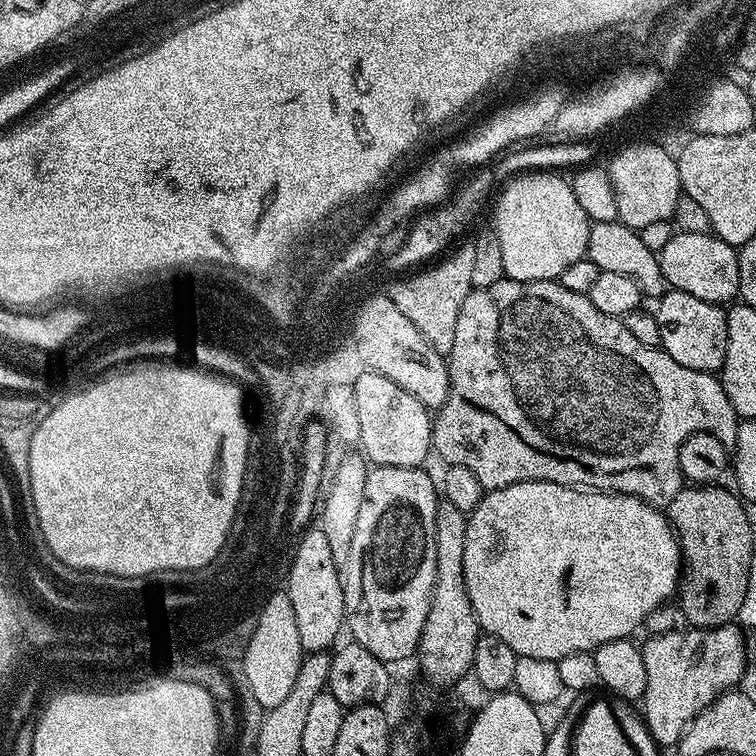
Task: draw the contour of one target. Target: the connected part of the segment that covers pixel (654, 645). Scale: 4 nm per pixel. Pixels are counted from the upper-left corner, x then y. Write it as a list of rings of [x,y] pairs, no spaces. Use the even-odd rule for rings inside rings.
[[[735,623],[720,628],[689,627],[687,631],[648,636],[645,641],[642,662],[646,662],[646,690],[642,715],[657,744],[676,746],[698,713],[706,710],[723,692],[739,685],[736,683],[748,668],[750,644]]]

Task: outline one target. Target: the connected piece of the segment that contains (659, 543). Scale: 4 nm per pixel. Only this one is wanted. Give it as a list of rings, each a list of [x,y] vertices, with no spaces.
[[[535,480],[534,482],[518,482],[514,486],[506,486],[505,488],[493,488],[485,491],[482,502],[478,502],[478,506],[473,512],[467,513],[468,525],[466,526],[466,551],[462,558],[462,566],[464,567],[464,581],[466,582],[466,590],[470,598],[470,606],[474,606],[474,614],[478,618],[481,629],[487,635],[494,638],[502,638],[502,642],[506,642],[506,646],[510,646],[510,650],[516,652],[517,657],[525,656],[526,658],[561,660],[566,658],[566,654],[578,654],[579,652],[595,653],[596,649],[601,648],[606,642],[611,640],[627,640],[633,634],[635,628],[639,629],[643,625],[644,620],[649,616],[655,608],[661,608],[663,604],[669,603],[677,595],[680,587],[680,573],[682,571],[682,557],[680,554],[680,541],[676,538],[676,532],[672,528],[672,523],[668,521],[667,515],[663,511],[657,510],[653,504],[648,504],[644,500],[639,500],[636,496],[627,496],[621,492],[598,492],[595,490],[585,490],[582,488],[572,488],[569,484],[555,484],[554,482],[546,482],[545,480]]]

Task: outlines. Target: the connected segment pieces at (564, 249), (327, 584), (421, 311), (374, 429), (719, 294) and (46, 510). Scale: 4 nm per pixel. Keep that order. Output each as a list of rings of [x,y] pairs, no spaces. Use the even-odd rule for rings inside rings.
[[[536,170],[531,174],[520,174],[509,179],[496,204],[494,227],[498,242],[502,242],[504,274],[509,280],[554,280],[570,262],[578,262],[588,251],[588,215],[574,199],[571,183],[560,174],[548,170]]]
[[[318,526],[309,527],[303,536],[312,544],[312,566],[306,566],[306,562],[300,562],[308,574],[312,572],[310,588],[308,588],[310,596],[304,596],[306,588],[296,588],[294,592],[287,593],[290,606],[294,606],[294,622],[298,625],[298,642],[304,647],[305,653],[328,652],[341,639],[339,638],[340,631],[343,633],[346,628],[342,568],[334,562],[330,554],[330,545],[326,542],[326,534],[322,534]]]
[[[468,242],[468,244],[464,244],[461,246],[460,249],[457,250],[456,253],[453,254],[453,256],[445,255],[441,262],[441,264],[438,264],[439,262],[433,263],[431,266],[433,268],[428,268],[425,270],[425,272],[420,272],[422,270],[416,270],[413,271],[411,274],[405,275],[403,278],[405,280],[400,280],[397,282],[396,285],[393,286],[392,289],[387,289],[387,296],[391,298],[391,300],[394,302],[394,306],[398,306],[398,310],[402,310],[402,314],[406,314],[406,318],[410,318],[410,322],[414,322],[414,326],[418,326],[418,334],[422,334],[422,338],[426,338],[426,342],[434,348],[434,350],[438,350],[438,354],[443,357],[447,357],[448,352],[452,349],[454,346],[454,325],[458,323],[458,310],[462,310],[462,302],[465,300],[465,298],[468,296],[469,292],[472,291],[472,274],[474,271],[474,254],[476,253],[476,246],[475,243]]]
[[[365,370],[354,384],[354,403],[357,406],[359,417],[359,429],[361,438],[359,447],[364,448],[363,455],[367,463],[382,468],[419,468],[425,462],[424,459],[432,452],[432,421],[433,413],[423,404],[414,398],[414,394],[402,390],[398,382],[390,382],[377,372]]]
[[[679,230],[673,231],[670,242],[666,242],[666,246],[662,246],[662,250],[658,253],[658,259],[665,285],[669,289],[694,294],[694,298],[702,298],[702,302],[710,302],[721,306],[727,305],[739,297],[739,251],[712,232],[686,233]]]
[[[144,362],[139,366],[113,371],[101,378],[92,392],[76,396],[63,408],[53,407],[49,416],[38,426],[30,442],[26,488],[32,497],[32,511],[39,535],[46,542],[49,553],[66,566],[84,572],[103,572],[106,576],[130,577],[154,576],[157,572],[193,572],[213,561],[213,553],[224,536],[224,527],[234,520],[240,496],[245,490],[244,470],[250,422],[244,417],[244,396],[236,380],[200,366],[190,367],[183,368],[180,362]]]

